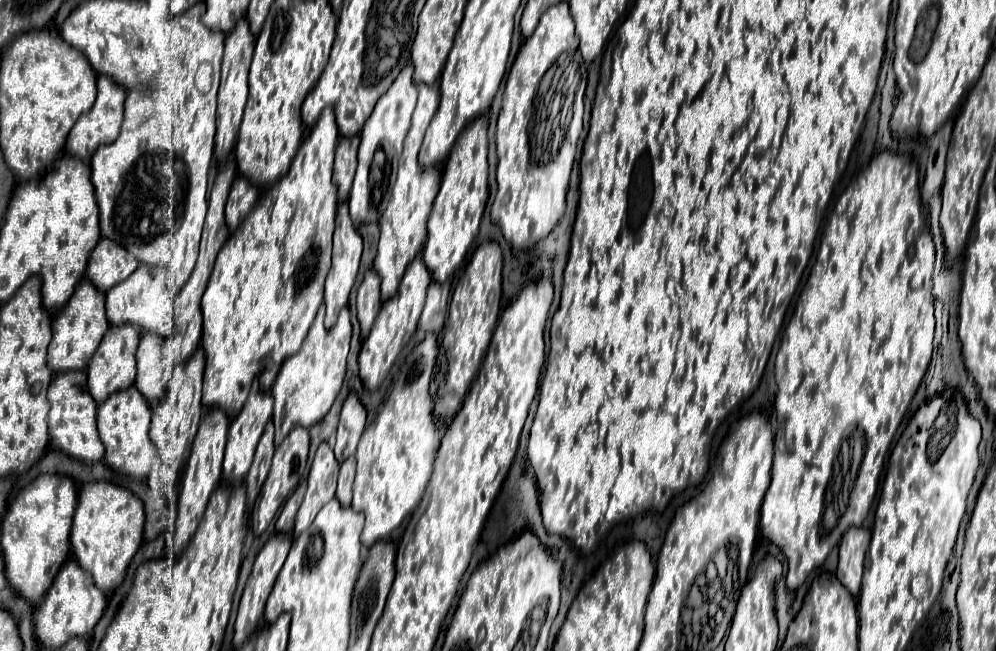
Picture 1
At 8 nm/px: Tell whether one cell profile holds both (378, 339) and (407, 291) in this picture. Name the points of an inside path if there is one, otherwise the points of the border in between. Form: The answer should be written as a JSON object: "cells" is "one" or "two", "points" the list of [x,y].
{"cells":"one","points":[[385,337]]}

